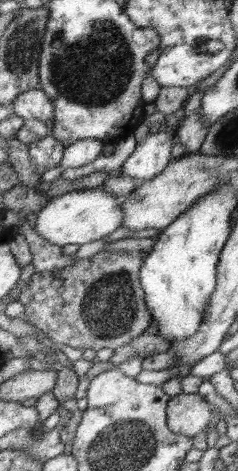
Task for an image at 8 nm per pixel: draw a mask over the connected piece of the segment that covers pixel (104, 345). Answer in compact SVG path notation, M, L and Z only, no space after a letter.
M105 250L53 272L34 272L19 293L27 321L57 343L75 349L117 349L141 335L153 316L140 285L140 267L148 253Z

